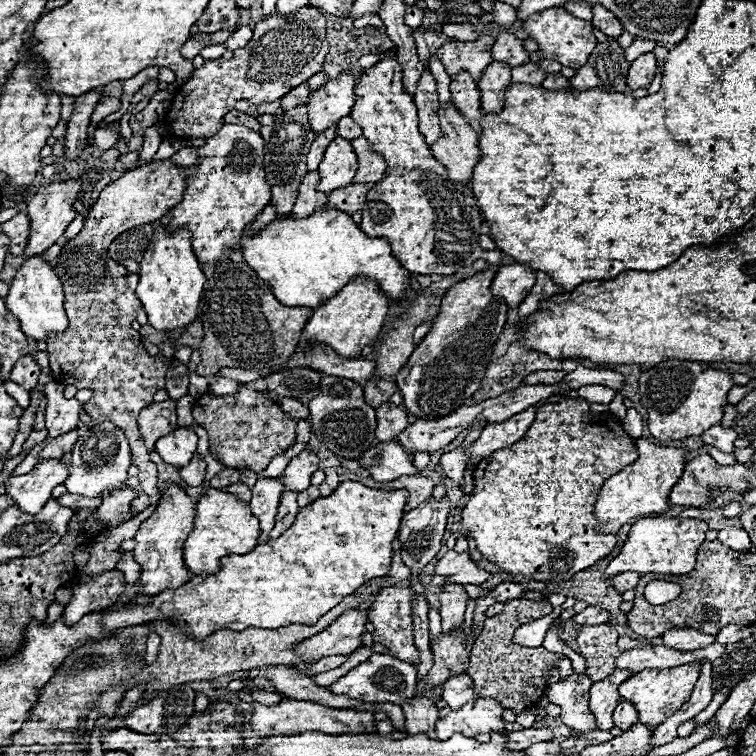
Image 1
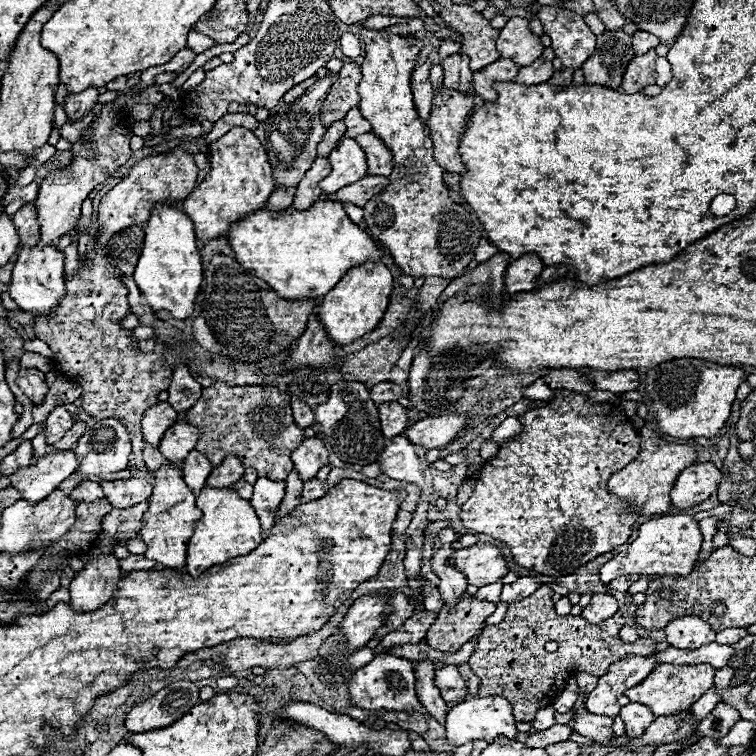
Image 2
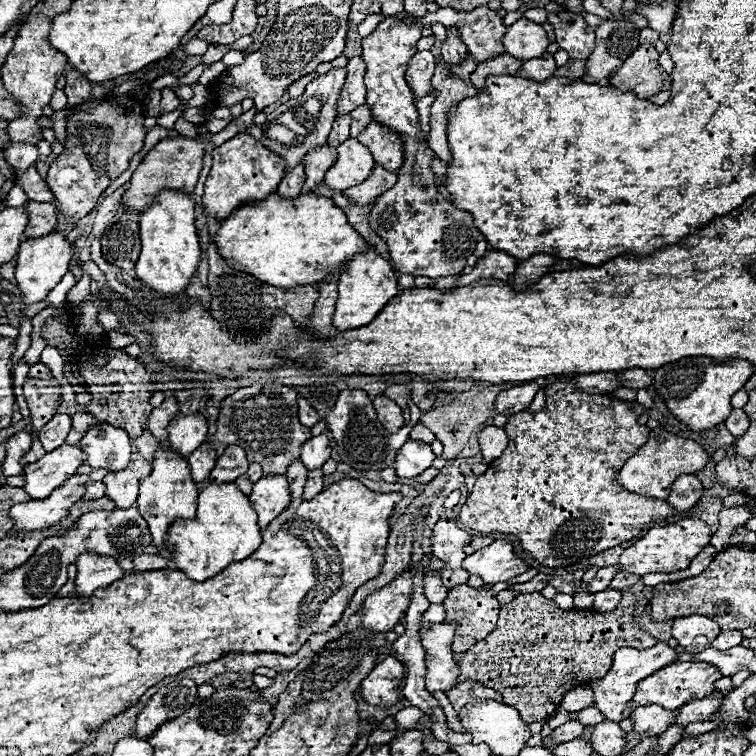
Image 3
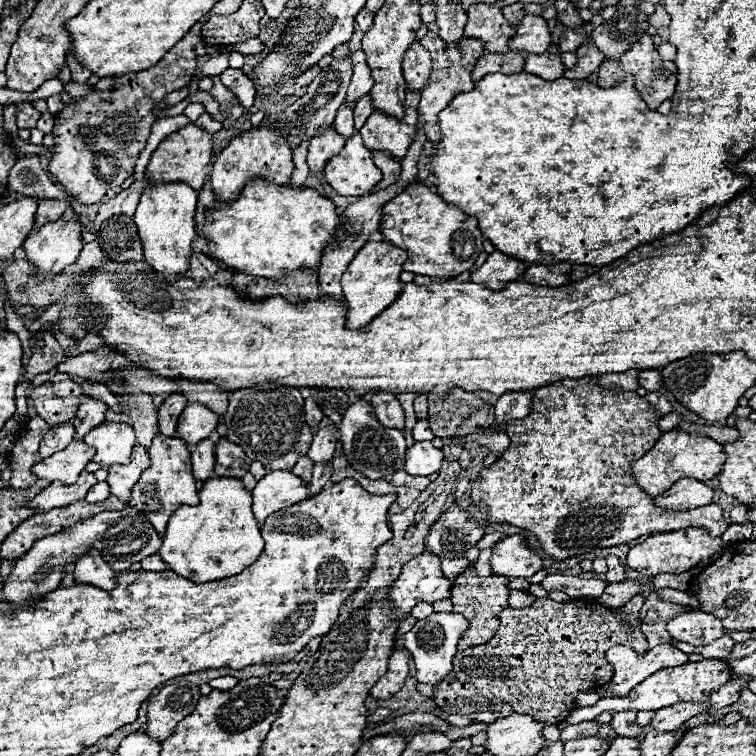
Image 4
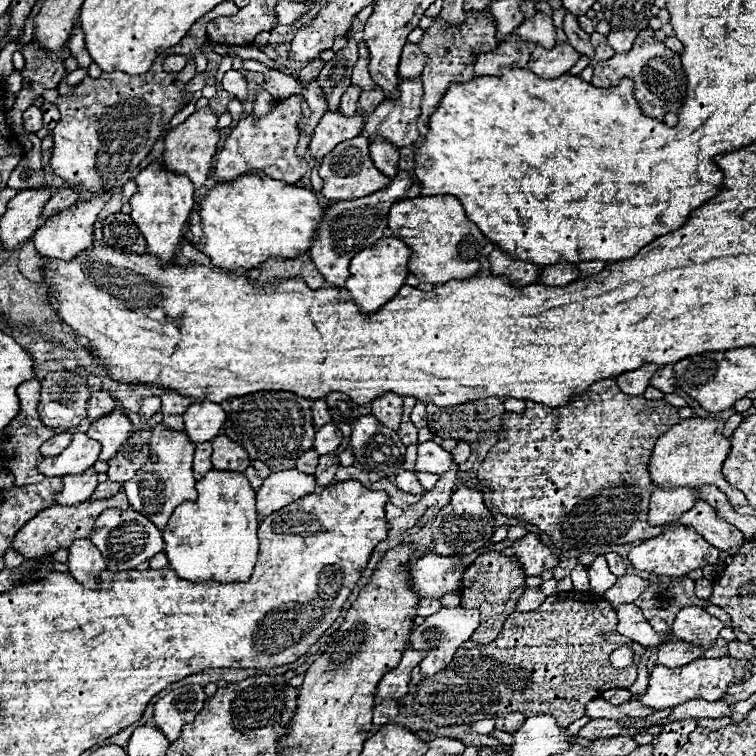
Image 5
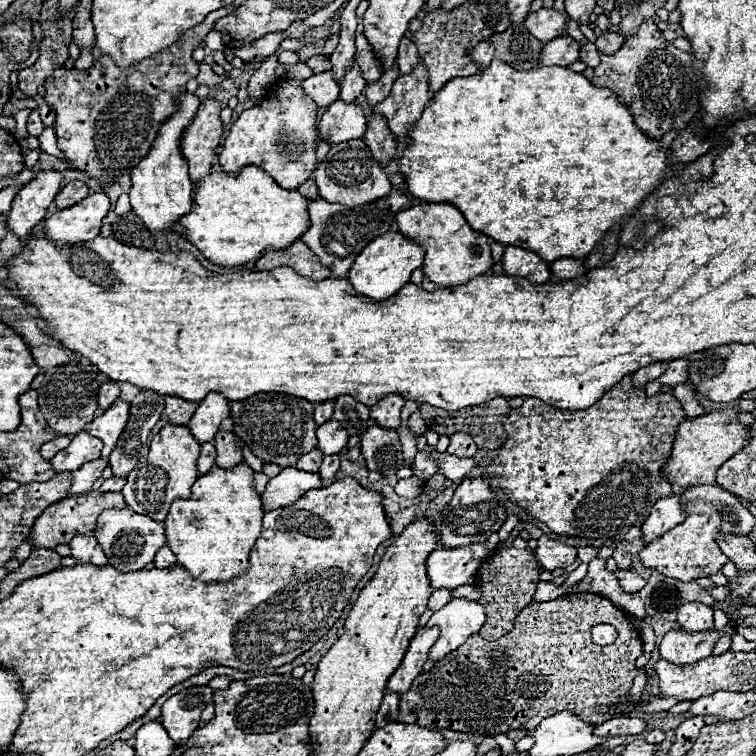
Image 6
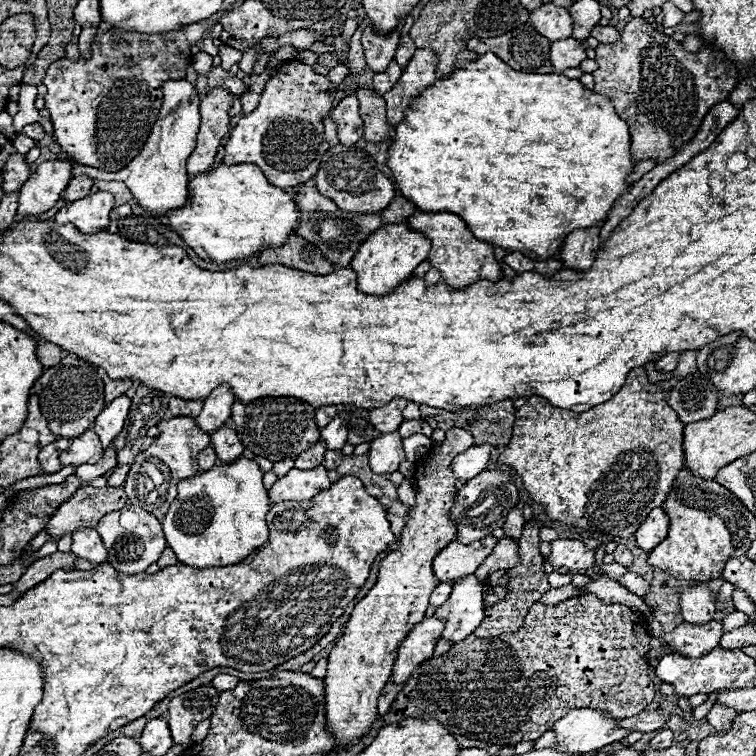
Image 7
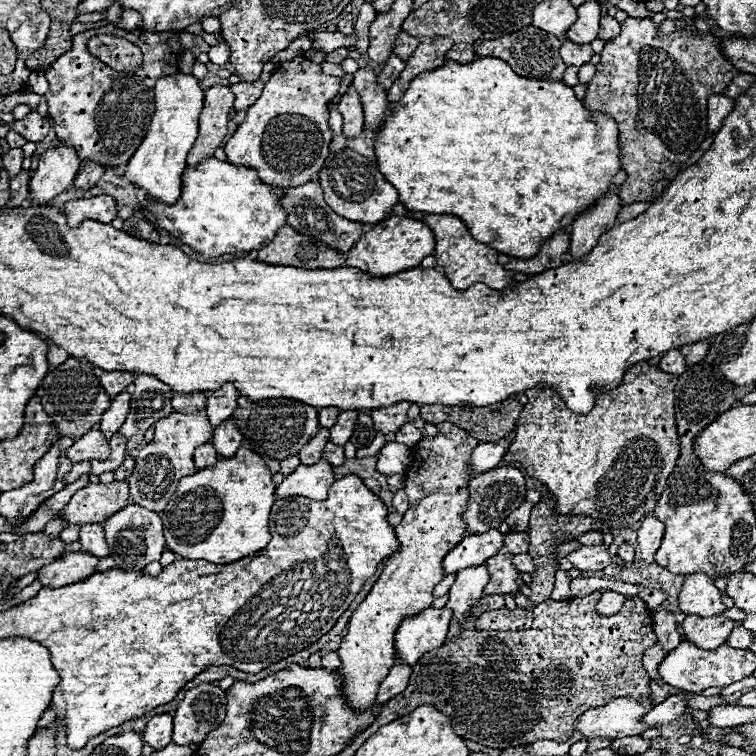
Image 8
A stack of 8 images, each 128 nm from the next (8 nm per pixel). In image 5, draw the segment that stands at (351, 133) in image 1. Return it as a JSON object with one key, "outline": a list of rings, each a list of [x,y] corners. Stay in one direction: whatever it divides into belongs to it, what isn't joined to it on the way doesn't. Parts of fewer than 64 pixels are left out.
{"outline":[[[376,86],[376,88],[372,88],[372,90],[364,90],[364,92],[360,94],[358,104],[360,104],[360,110],[362,110],[364,114],[372,114],[374,108],[376,108],[378,104],[382,104],[384,100],[386,100],[386,94]]]}

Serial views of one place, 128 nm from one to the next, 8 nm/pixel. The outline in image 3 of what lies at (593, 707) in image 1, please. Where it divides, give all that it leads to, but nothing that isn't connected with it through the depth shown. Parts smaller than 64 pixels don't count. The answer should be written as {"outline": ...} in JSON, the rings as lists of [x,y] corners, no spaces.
{"outline":[[[658,642],[656,646],[652,648],[646,648],[646,650],[636,650],[636,648],[618,648],[614,652],[614,664],[612,668],[608,670],[608,674],[600,680],[594,680],[590,684],[590,688],[594,690],[594,706],[604,714],[606,720],[612,720],[612,722],[622,722],[626,718],[630,718],[630,708],[624,706],[632,700],[632,694],[636,690],[636,682],[640,682],[642,678],[654,674],[656,670],[662,670],[664,666],[670,666],[672,662],[676,662],[676,650],[670,648],[666,642]]]}

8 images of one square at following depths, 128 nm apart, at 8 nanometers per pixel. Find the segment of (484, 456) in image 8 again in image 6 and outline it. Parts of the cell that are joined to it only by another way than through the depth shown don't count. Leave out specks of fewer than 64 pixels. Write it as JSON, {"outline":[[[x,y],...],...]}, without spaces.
{"outline":[[[434,450],[434,456],[438,460],[438,466],[440,470],[446,474],[448,480],[452,482],[460,482],[462,478],[466,478],[468,472],[472,472],[476,468],[476,462],[474,458],[458,458],[458,456],[452,456],[452,454],[444,454],[444,452],[436,452]]]}

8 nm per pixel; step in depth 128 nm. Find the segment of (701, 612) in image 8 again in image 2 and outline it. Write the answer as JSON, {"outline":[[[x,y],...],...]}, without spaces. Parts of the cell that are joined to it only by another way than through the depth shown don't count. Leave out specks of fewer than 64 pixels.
{"outline":[[[698,616],[676,618],[664,630],[668,634],[668,644],[678,650],[696,650],[706,642],[714,642],[716,636],[712,626]]]}

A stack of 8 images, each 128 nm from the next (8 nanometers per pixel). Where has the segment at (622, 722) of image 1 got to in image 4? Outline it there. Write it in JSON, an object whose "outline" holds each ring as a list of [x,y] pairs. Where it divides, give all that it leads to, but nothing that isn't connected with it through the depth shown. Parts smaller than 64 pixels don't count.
{"outline":[[[678,702],[674,706],[668,706],[666,710],[656,710],[650,726],[660,732],[670,732],[680,728],[690,718],[704,714],[706,710],[710,710],[708,702]]]}

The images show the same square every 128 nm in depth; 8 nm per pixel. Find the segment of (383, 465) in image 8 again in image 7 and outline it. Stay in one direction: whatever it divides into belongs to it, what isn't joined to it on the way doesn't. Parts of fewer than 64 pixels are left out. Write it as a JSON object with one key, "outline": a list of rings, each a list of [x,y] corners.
{"outline":[[[398,432],[382,434],[378,440],[370,446],[370,468],[376,474],[392,474],[398,470],[400,462],[406,460],[406,454],[402,450],[402,438],[398,438]]]}

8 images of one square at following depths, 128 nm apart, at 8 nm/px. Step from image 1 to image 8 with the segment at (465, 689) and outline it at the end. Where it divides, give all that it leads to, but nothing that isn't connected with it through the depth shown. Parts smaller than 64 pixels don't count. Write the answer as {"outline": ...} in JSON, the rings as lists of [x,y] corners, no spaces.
{"outline":[[[486,564],[470,566],[456,574],[456,582],[452,584],[452,588],[448,592],[450,600],[448,600],[446,608],[454,610],[454,618],[456,618],[458,626],[462,624],[466,612],[470,608],[474,608],[474,604],[482,598],[482,590],[488,584],[488,578],[490,578],[490,572],[488,572]]]}

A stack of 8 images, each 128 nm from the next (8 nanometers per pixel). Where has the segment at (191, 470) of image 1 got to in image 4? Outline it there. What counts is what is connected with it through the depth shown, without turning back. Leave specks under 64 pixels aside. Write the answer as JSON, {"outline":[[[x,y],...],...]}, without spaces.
{"outline":[[[202,440],[202,444],[196,444],[192,448],[192,474],[198,482],[204,482],[212,476],[214,468],[214,442]]]}

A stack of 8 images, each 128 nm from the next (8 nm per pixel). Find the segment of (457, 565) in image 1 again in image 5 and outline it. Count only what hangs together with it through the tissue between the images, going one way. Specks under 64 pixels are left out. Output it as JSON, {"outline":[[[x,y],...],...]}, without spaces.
{"outline":[[[526,534],[524,538],[516,540],[512,548],[516,550],[516,558],[528,576],[538,576],[546,570],[552,570],[560,562],[560,556],[556,556],[550,546],[542,544],[536,534]]]}

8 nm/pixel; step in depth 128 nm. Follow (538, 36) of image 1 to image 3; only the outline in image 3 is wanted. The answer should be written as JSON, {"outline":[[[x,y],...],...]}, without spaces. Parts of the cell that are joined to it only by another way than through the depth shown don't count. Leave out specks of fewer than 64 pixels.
{"outline":[[[564,10],[558,14],[548,14],[548,22],[554,26],[558,46],[566,50],[570,58],[590,56],[594,50],[594,28],[588,26],[580,14]]]}

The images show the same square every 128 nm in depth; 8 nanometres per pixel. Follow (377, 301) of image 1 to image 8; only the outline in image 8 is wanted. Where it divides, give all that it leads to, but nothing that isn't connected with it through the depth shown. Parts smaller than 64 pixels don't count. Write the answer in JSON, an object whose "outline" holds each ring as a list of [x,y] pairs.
{"outline":[[[390,216],[378,222],[370,232],[360,236],[360,240],[350,248],[346,256],[346,266],[360,268],[370,276],[390,276],[408,268],[416,268],[432,252],[434,252],[434,236],[424,222],[404,216]]]}

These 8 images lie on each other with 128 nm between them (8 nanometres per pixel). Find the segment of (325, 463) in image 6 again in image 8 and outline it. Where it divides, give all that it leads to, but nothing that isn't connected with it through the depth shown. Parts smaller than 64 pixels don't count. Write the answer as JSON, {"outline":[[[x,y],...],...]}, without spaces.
{"outline":[[[328,442],[328,444],[324,446],[324,458],[326,458],[332,466],[340,466],[340,464],[346,460],[346,458],[344,458],[344,448],[338,446],[338,444]]]}

